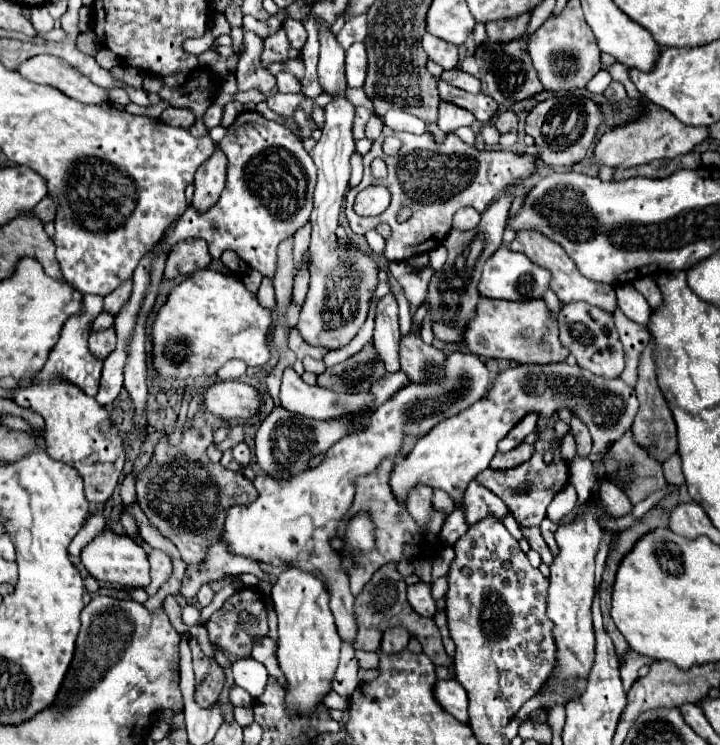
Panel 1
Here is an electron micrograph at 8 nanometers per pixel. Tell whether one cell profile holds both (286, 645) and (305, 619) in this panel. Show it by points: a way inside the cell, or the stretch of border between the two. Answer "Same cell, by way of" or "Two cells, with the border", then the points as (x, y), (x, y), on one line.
Same cell, by way of (296, 631)

